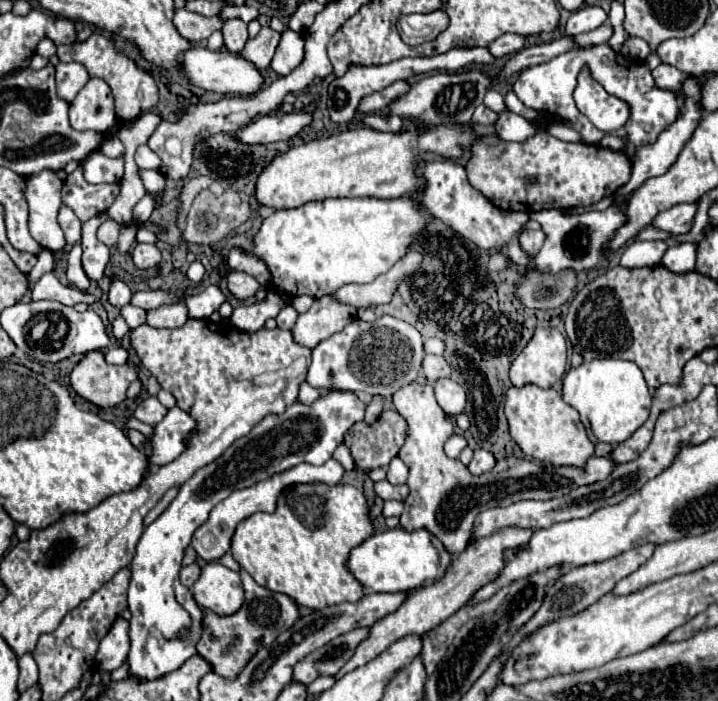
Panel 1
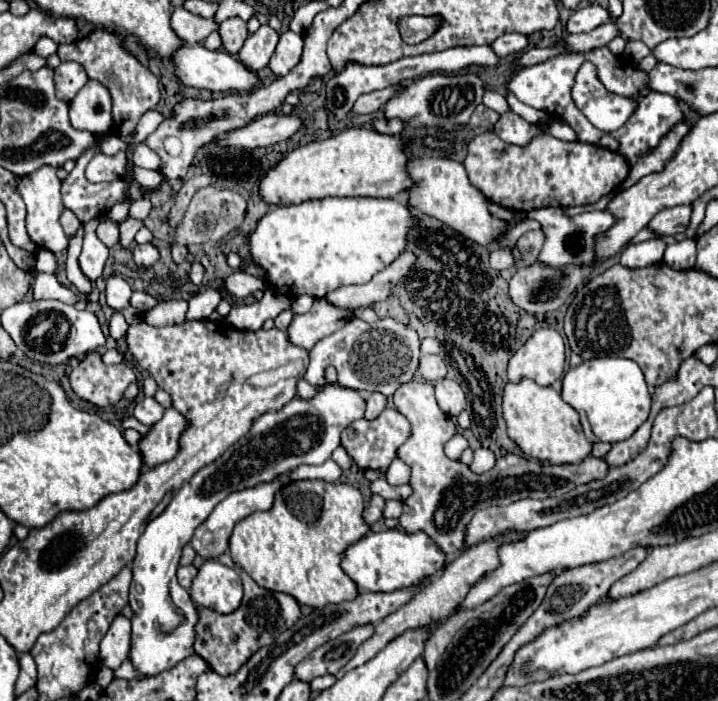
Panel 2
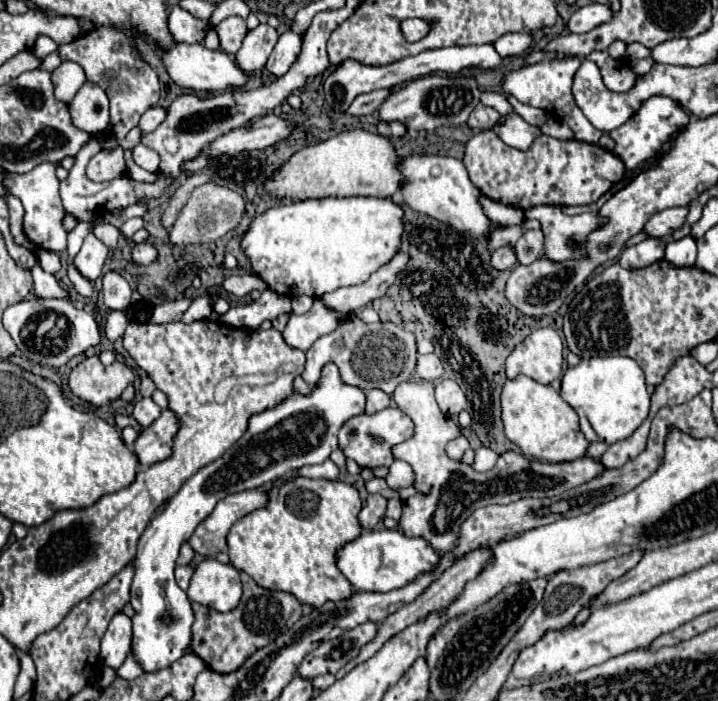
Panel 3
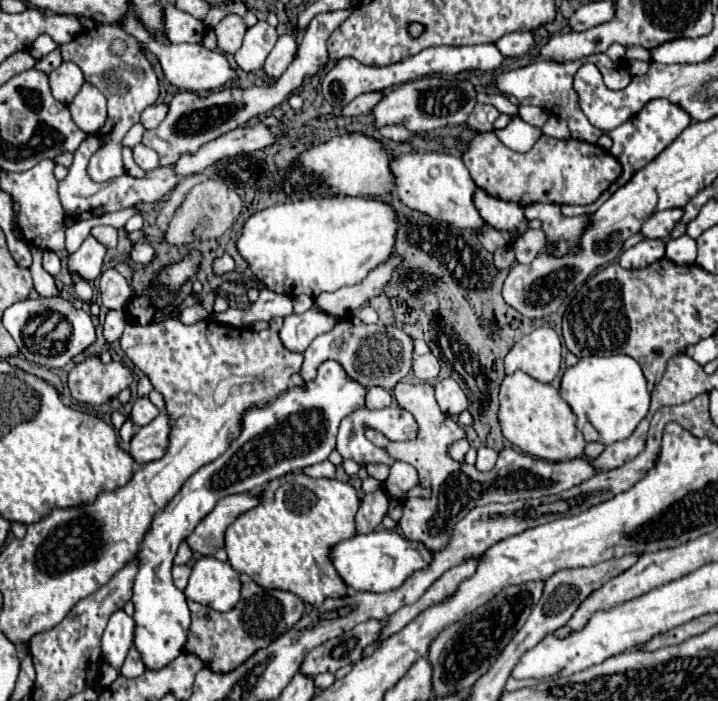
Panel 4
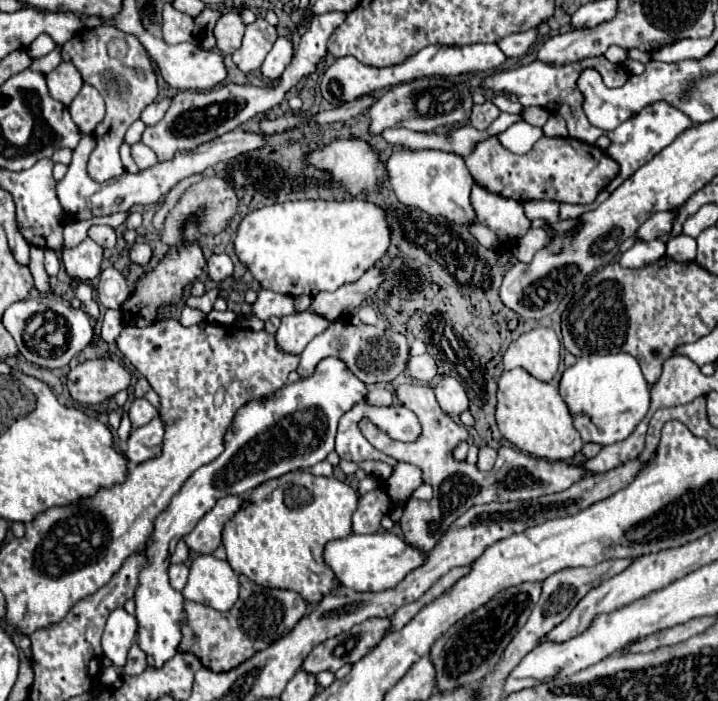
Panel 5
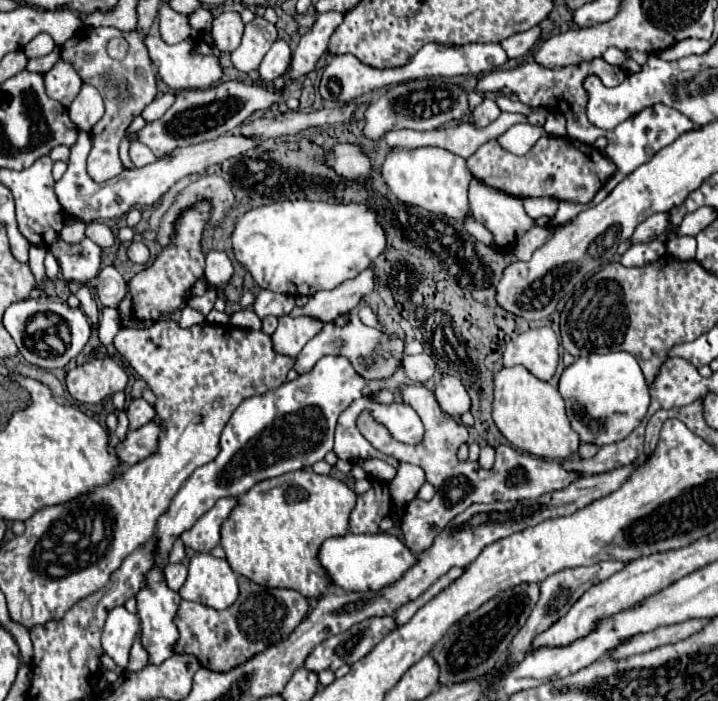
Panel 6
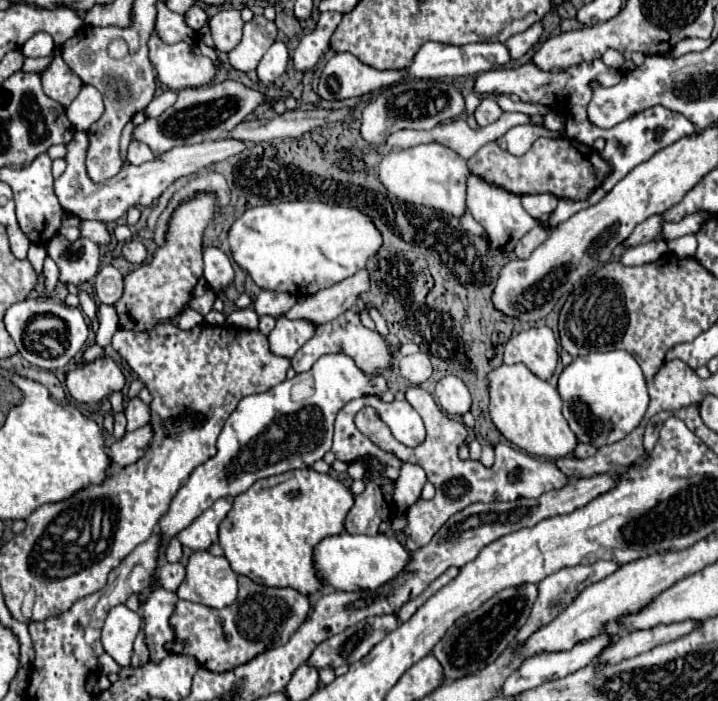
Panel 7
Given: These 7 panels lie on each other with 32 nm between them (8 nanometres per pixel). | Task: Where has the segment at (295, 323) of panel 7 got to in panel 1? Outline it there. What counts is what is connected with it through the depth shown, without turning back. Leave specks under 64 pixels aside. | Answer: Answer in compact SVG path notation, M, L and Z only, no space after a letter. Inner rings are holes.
M330 296L316 298L312 308L298 316L292 338L302 346L312 348L316 342L340 332L352 318L356 318L356 308L340 306L340 302L332 302Z

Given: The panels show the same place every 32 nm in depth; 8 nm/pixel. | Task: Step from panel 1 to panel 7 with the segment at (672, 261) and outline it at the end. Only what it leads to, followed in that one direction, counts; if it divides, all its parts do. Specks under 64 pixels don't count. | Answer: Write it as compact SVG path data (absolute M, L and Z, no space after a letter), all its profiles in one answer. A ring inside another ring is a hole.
M688 234L688 236L682 236L682 238L676 238L676 240L670 240L668 242L668 248L680 256L680 258L692 258L696 254L696 236L694 234Z

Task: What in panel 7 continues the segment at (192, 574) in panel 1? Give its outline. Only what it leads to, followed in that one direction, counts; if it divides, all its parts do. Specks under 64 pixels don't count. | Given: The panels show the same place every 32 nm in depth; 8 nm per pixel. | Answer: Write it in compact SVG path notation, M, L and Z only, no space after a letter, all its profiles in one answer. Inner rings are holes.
M166 562L164 566L160 564L160 568L158 568L154 588L164 588L168 592L176 592L176 586L180 586L182 580L184 580L184 564Z

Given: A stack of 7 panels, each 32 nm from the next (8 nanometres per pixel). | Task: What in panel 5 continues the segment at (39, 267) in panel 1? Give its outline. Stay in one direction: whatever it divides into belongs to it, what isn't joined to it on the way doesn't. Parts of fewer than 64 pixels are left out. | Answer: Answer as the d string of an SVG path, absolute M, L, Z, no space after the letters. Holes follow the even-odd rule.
M46 250L44 266L46 266L46 272L48 272L50 278L54 278L54 276L60 272L60 260L58 260L58 256L56 256L54 250Z

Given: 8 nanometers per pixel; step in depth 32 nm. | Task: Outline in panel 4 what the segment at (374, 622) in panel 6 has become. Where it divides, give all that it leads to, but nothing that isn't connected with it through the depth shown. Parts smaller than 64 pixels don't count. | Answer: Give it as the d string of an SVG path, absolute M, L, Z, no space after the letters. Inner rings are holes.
M366 620L352 630L316 646L302 662L300 672L316 676L322 672L336 672L346 664L354 664L362 658L364 648L380 640L384 620Z

